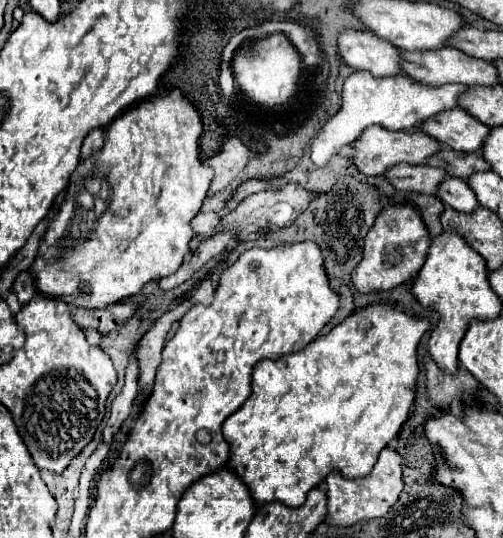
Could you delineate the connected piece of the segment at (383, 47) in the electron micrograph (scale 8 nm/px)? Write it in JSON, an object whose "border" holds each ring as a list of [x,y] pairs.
{"border":[[[346,29],[338,37],[338,49],[352,69],[366,69],[376,77],[396,77],[402,73],[400,49],[370,31]]]}

